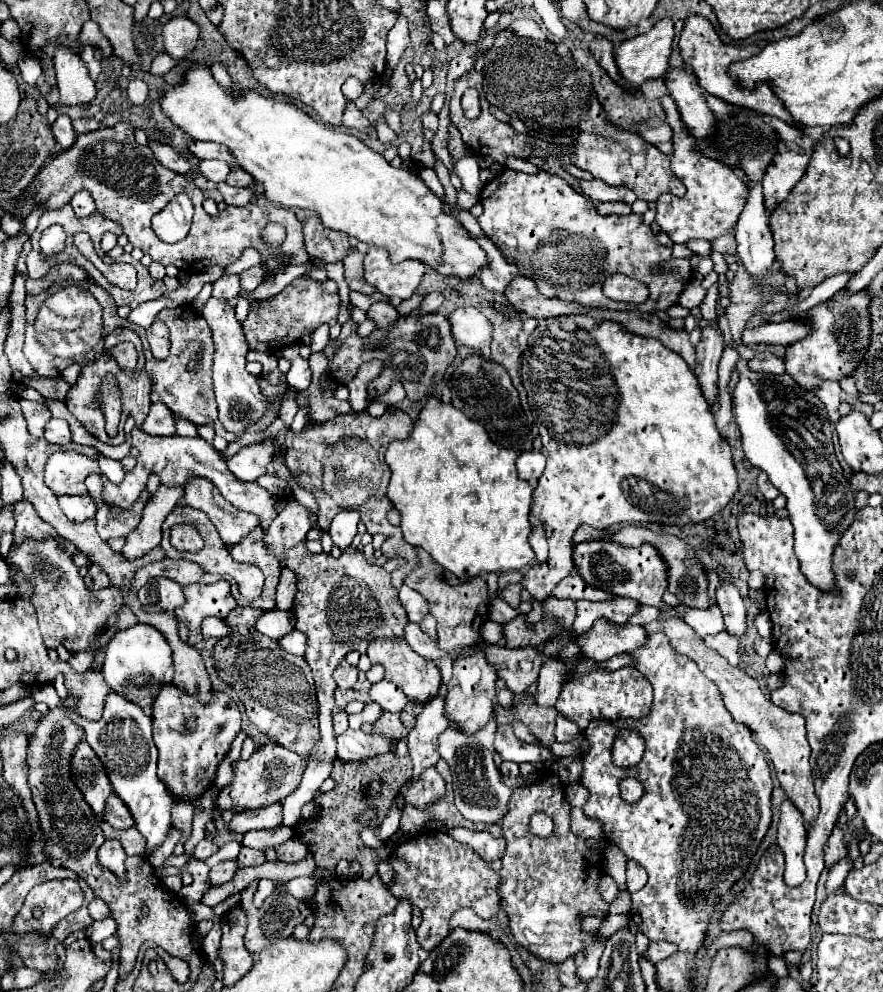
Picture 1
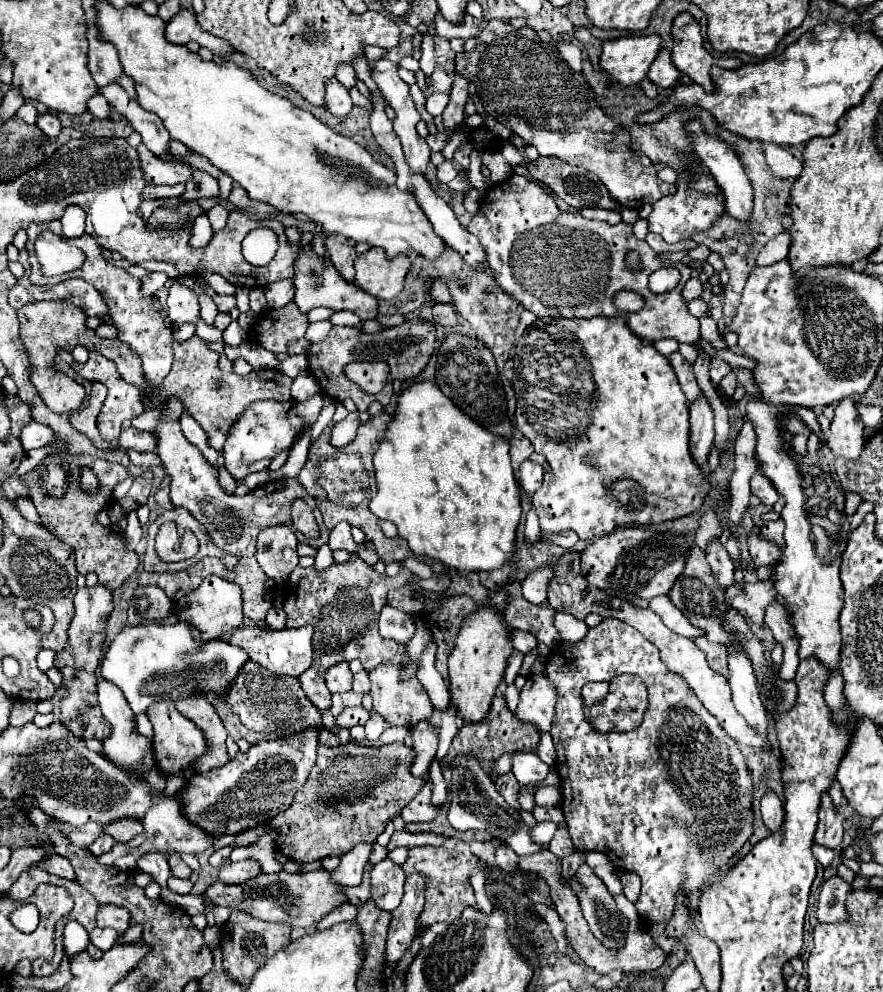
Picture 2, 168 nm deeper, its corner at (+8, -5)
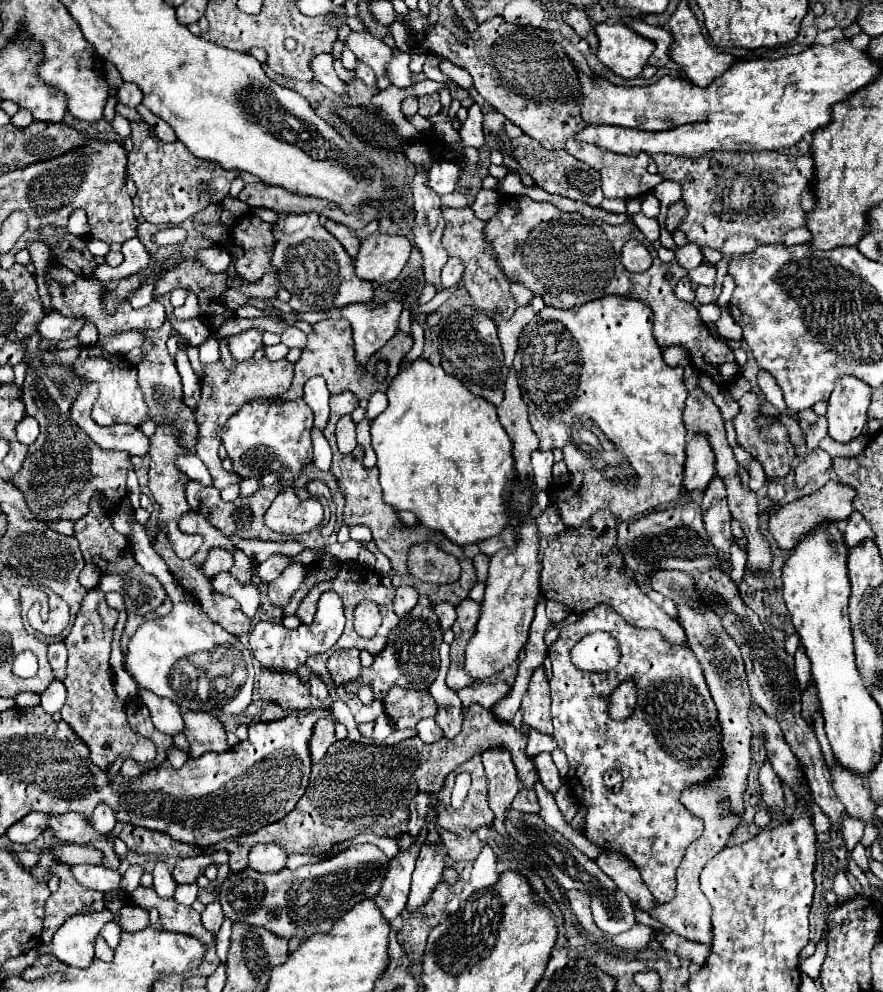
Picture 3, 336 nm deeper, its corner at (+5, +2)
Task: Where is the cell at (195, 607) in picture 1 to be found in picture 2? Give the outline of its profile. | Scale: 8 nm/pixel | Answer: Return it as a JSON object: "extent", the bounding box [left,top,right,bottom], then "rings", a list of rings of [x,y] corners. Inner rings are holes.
{"extent":[176,575,244,639],"rings":[[[210,575],[202,581],[194,593],[188,593],[178,605],[176,605],[176,615],[178,619],[190,621],[202,629],[202,637],[210,639],[220,639],[224,635],[232,635],[244,621],[242,613],[242,589],[238,583],[222,579],[218,575]]]}

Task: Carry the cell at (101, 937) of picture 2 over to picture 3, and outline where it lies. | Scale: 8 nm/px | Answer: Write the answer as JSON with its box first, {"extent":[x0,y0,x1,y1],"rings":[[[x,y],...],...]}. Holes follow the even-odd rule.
{"extent":[99,922,121,948],"rings":[[[107,922],[107,924],[101,928],[99,934],[105,938],[105,942],[109,944],[109,948],[117,948],[119,936],[121,936],[121,928],[119,928],[115,922]]]}

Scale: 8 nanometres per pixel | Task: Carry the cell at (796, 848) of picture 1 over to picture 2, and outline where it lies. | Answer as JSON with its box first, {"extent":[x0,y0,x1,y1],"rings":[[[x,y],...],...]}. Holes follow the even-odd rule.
{"extent":[760,791,784,833],"rings":[[[766,791],[762,801],[760,801],[760,809],[762,809],[762,819],[764,819],[764,825],[776,833],[784,821],[784,805],[782,801],[778,799],[778,795],[774,791]]]}

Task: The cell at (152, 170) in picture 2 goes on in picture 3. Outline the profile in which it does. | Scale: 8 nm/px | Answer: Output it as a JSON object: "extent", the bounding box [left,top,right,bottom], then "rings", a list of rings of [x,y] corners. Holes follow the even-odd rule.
{"extent":[127,122,237,224],"rings":[[[145,122],[131,124],[133,150],[129,152],[127,172],[137,184],[137,194],[141,198],[141,216],[153,224],[179,224],[203,210],[209,204],[221,202],[229,194],[231,180],[237,178],[237,170],[225,170],[217,162],[201,160],[183,146],[183,142],[165,144],[151,138]]]}

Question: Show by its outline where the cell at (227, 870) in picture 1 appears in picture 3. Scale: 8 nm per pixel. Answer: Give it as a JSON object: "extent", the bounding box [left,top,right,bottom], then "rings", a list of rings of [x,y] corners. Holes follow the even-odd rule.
{"extent":[249,844,287,872],"rings":[[[257,844],[249,850],[249,868],[257,872],[277,872],[285,866],[287,854],[273,844]]]}

